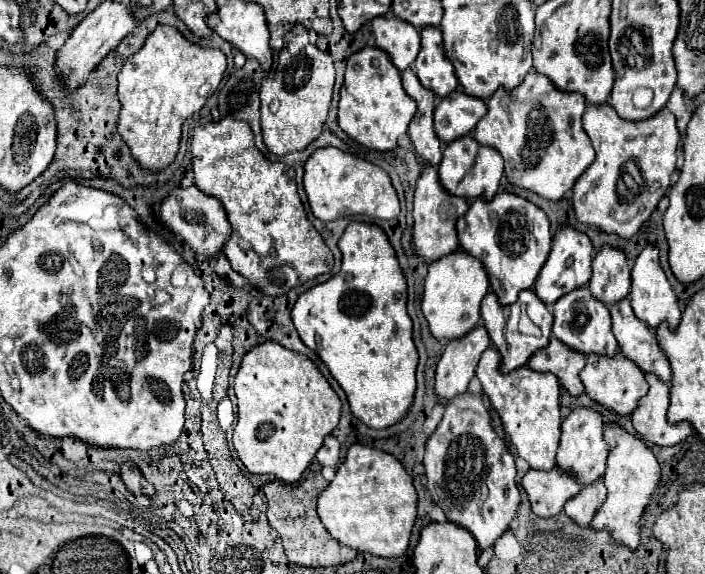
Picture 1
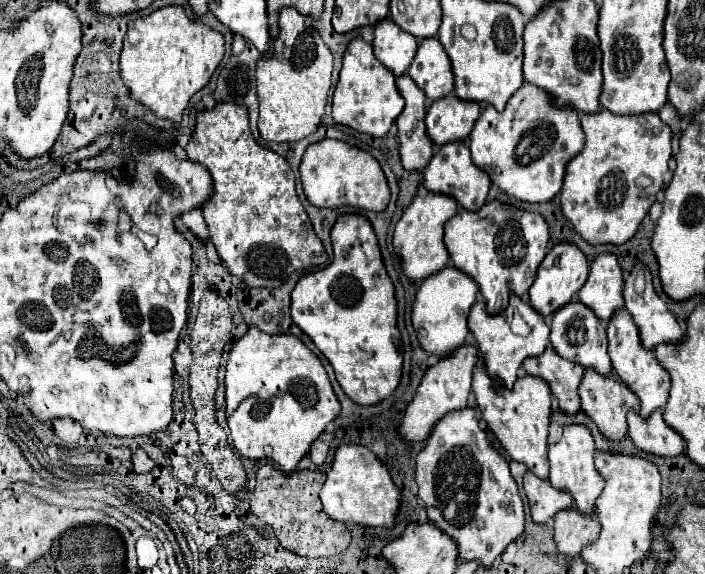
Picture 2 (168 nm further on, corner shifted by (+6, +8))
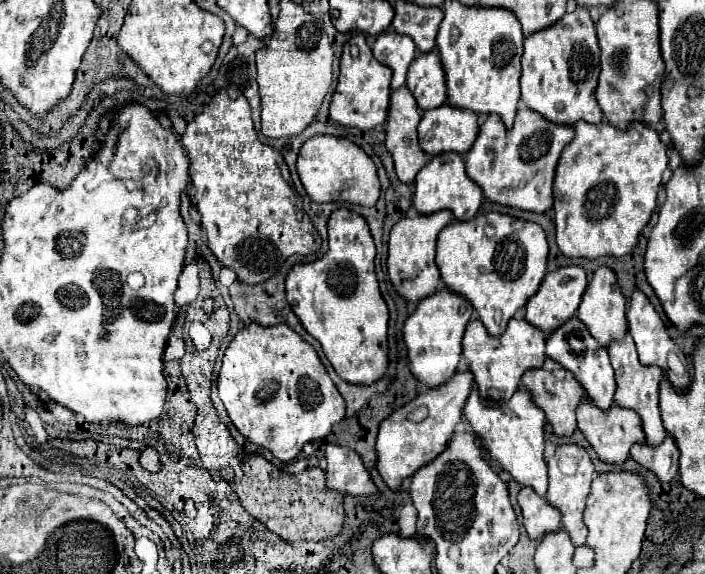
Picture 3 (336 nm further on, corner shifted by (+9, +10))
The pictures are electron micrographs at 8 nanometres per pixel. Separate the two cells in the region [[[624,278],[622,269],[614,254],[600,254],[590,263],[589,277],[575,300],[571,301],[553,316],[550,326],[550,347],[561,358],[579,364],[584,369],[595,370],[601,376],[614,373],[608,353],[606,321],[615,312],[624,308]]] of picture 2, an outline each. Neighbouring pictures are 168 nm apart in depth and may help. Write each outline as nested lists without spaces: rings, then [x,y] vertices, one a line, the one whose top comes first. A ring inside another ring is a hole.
[[[600,254],[590,263],[589,277],[575,300],[591,308],[602,323],[624,308],[624,278],[614,254]]]
[[[577,300],[571,301],[554,313],[550,326],[550,347],[561,358],[579,364],[584,369],[595,370],[601,376],[614,373],[608,353],[608,337],[606,325],[595,316],[591,308]]]

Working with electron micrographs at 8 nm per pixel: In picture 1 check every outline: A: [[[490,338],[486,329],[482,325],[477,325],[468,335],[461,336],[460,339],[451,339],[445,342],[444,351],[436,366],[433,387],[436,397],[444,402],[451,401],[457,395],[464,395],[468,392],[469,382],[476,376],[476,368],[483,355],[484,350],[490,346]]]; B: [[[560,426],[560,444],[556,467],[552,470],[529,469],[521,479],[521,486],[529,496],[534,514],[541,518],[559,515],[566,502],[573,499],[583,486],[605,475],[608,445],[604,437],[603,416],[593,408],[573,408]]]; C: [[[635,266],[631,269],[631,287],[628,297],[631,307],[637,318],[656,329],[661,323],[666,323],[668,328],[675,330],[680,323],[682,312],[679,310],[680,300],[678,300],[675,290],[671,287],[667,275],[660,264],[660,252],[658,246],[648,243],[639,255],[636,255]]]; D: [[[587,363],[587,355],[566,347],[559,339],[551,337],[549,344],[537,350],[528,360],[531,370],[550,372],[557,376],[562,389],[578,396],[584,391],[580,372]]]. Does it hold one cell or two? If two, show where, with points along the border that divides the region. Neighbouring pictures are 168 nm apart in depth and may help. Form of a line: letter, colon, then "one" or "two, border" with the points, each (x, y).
A: one
B: two, border (556, 467), (564, 468), (571, 473), (582, 486)
C: one
D: one

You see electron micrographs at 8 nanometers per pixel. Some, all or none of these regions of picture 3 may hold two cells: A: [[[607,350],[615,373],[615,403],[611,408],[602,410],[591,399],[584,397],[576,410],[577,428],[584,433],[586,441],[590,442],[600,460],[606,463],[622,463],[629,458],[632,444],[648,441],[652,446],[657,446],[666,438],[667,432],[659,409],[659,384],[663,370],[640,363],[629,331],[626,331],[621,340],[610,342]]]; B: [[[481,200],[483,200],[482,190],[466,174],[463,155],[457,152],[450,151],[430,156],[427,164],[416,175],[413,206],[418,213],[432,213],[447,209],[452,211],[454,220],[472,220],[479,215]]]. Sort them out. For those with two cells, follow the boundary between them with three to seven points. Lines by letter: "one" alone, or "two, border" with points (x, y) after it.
A: two, border (614, 403), (631, 408), (639, 416), (645, 440)
B: one

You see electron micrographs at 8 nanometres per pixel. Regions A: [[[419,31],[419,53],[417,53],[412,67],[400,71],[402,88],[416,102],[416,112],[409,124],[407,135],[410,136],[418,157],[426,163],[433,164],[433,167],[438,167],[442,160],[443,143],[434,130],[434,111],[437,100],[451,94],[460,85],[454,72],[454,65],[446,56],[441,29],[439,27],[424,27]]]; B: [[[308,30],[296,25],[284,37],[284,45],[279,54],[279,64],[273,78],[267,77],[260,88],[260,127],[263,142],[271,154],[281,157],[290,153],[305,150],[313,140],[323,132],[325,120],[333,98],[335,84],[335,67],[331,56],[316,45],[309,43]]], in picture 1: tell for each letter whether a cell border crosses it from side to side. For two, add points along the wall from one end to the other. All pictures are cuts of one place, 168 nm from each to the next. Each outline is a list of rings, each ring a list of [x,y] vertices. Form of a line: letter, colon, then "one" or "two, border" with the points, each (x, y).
A: two, border (412, 67), (411, 69), (418, 81), (438, 98)
B: one

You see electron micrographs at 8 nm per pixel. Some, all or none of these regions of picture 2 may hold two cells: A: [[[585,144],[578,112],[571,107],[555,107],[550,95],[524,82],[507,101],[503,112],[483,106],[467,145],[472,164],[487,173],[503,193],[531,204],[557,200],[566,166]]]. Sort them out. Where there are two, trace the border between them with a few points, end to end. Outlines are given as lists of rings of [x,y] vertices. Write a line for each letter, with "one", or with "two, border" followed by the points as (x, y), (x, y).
A: one

